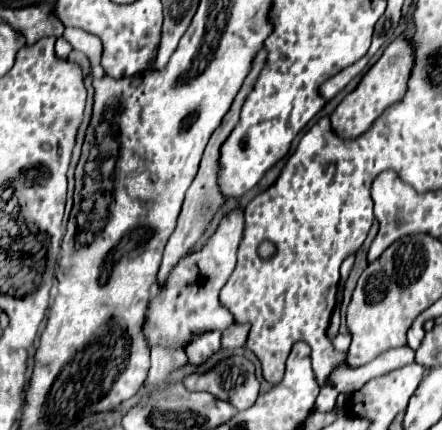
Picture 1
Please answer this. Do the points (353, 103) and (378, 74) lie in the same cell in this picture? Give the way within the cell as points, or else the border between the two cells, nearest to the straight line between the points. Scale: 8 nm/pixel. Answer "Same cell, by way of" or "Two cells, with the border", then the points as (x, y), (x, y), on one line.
Same cell, by way of (367, 89)

